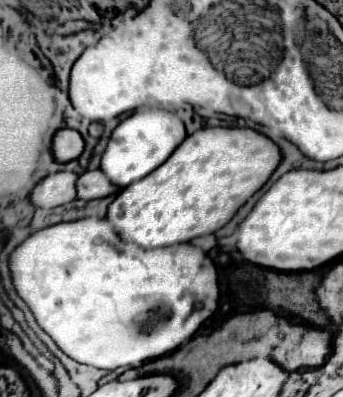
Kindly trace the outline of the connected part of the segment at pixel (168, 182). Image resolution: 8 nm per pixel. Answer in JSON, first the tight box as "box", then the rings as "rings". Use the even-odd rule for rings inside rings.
{"box":[107,128,281,248],"rings":[[[201,128],[187,136],[181,146],[149,176],[123,188],[107,208],[107,222],[121,240],[141,248],[161,248],[207,236],[225,226],[239,206],[253,196],[273,174],[281,160],[277,144],[249,128]]]}

